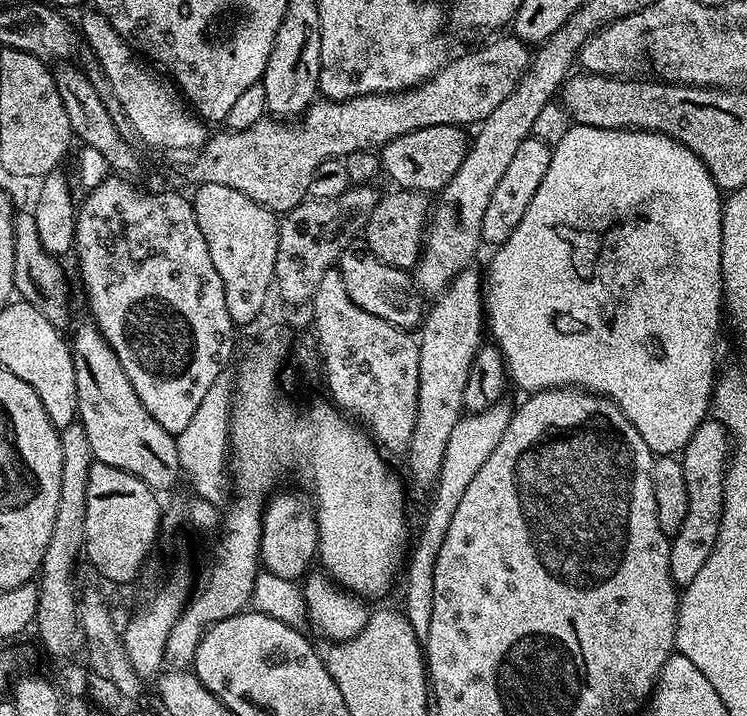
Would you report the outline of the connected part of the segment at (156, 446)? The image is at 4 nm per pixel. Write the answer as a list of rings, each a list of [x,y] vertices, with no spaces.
[[[85,322],[78,325],[76,333],[70,336],[70,347],[78,390],[76,411],[79,423],[86,430],[86,438],[90,438],[93,461],[118,466],[126,470],[126,474],[142,478],[142,482],[157,494],[170,491],[176,479],[182,476],[175,435],[162,430],[162,426],[150,418],[150,410],[142,406],[142,398],[134,394],[130,378],[126,378],[122,362],[118,362],[114,350],[110,350],[106,338],[95,324]]]

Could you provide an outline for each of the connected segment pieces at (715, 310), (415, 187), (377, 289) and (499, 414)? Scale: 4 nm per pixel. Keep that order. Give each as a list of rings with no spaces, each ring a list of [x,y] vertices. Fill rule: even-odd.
[[[573,123],[573,124],[572,124],[572,125],[571,125],[571,126],[569,126],[569,128],[568,128],[568,129],[567,129],[567,130],[566,130],[566,132],[565,132],[565,136],[564,136],[564,137],[562,137],[562,139],[561,139],[561,140],[560,140],[560,141],[558,141],[558,142],[557,142],[557,143],[556,143],[556,144],[555,144],[555,145],[554,145],[554,147],[553,147],[553,150],[552,150],[552,161],[551,161],[551,162],[550,162],[550,170],[546,170],[546,178],[542,178],[542,186],[538,186],[538,194],[534,194],[534,202],[530,202],[530,210],[526,210],[526,214],[525,214],[525,215],[524,215],[524,217],[523,217],[523,218],[522,218],[522,222],[518,222],[518,230],[514,230],[514,234],[513,234],[513,235],[512,235],[512,236],[511,236],[511,237],[510,237],[510,238],[506,238],[506,242],[505,242],[505,243],[504,243],[504,244],[502,244],[502,245],[499,245],[499,247],[497,247],[497,248],[496,248],[496,249],[495,249],[495,251],[493,251],[493,252],[496,252],[496,253],[494,253],[494,254],[493,254],[493,256],[492,256],[492,265],[490,265],[490,266],[489,266],[489,268],[488,268],[488,276],[487,276],[487,272],[486,272],[486,324],[487,324],[487,327],[488,327],[488,328],[489,328],[489,329],[490,329],[490,336],[491,336],[491,339],[492,339],[492,340],[493,340],[493,341],[494,341],[494,342],[495,342],[495,343],[496,343],[496,344],[497,344],[497,346],[498,346],[498,347],[500,347],[500,353],[501,353],[501,354],[503,354],[503,355],[504,355],[504,361],[506,361],[506,363],[508,363],[508,375],[509,375],[509,377],[510,377],[510,380],[511,380],[511,383],[512,383],[512,384],[513,384],[513,385],[515,385],[515,384],[517,384],[517,386],[518,386],[518,387],[520,387],[520,388],[521,388],[521,390],[522,390],[522,391],[524,391],[524,394],[531,394],[531,393],[533,393],[533,392],[543,392],[543,391],[544,391],[544,389],[545,389],[545,388],[562,388],[562,387],[565,387],[565,386],[575,386],[575,387],[577,387],[577,388],[582,388],[582,389],[584,389],[584,391],[586,391],[586,392],[594,392],[594,393],[597,393],[597,394],[599,394],[599,395],[602,395],[602,396],[606,396],[606,397],[608,397],[608,399],[609,399],[609,400],[613,400],[613,402],[614,402],[614,403],[615,403],[615,404],[616,404],[616,405],[618,405],[618,406],[619,406],[619,408],[621,408],[621,409],[622,409],[622,410],[623,410],[623,412],[624,412],[624,413],[625,413],[625,414],[626,414],[626,418],[630,418],[630,422],[631,422],[631,423],[632,423],[632,424],[633,424],[633,425],[634,425],[634,427],[635,427],[635,428],[636,428],[636,429],[637,429],[637,430],[638,430],[638,434],[642,434],[642,438],[643,438],[643,439],[644,439],[644,441],[645,441],[645,442],[646,442],[646,446],[650,446],[650,450],[651,450],[651,451],[652,451],[652,452],[653,452],[653,454],[676,454],[676,453],[679,453],[679,452],[680,452],[680,451],[681,451],[681,450],[683,450],[683,449],[684,449],[684,447],[685,447],[685,446],[686,446],[686,442],[690,442],[690,434],[694,434],[694,430],[698,430],[698,426],[699,426],[699,425],[700,425],[700,423],[701,423],[701,422],[702,422],[702,421],[704,421],[704,419],[705,419],[705,418],[706,418],[706,417],[707,417],[707,416],[708,416],[708,415],[709,415],[709,412],[710,412],[710,409],[711,409],[711,406],[712,406],[712,390],[713,390],[713,388],[715,388],[715,387],[716,387],[716,382],[717,382],[717,379],[718,379],[718,371],[717,371],[717,372],[716,372],[716,335],[718,335],[718,334],[719,334],[719,332],[720,332],[720,312],[721,312],[721,316],[722,316],[722,309],[723,309],[723,308],[724,308],[724,307],[725,307],[725,302],[724,302],[724,279],[723,279],[723,278],[722,278],[722,214],[723,214],[723,213],[724,213],[724,205],[723,205],[723,203],[722,203],[722,190],[721,190],[721,188],[720,188],[720,187],[718,187],[718,186],[717,186],[717,184],[716,184],[716,183],[715,183],[715,182],[714,182],[714,178],[713,178],[713,177],[712,177],[712,175],[710,175],[710,174],[709,174],[709,173],[708,173],[708,171],[707,171],[707,170],[706,170],[706,166],[705,166],[705,165],[704,165],[704,164],[703,164],[703,162],[701,162],[701,160],[699,160],[699,158],[698,158],[698,157],[697,157],[697,156],[696,156],[696,155],[695,155],[695,154],[694,154],[694,153],[693,153],[693,152],[692,152],[692,151],[690,151],[690,150],[689,150],[689,149],[688,149],[688,148],[687,148],[687,147],[686,147],[686,146],[682,146],[682,145],[681,145],[681,144],[679,144],[679,143],[678,143],[678,141],[677,141],[677,140],[675,140],[675,139],[674,139],[674,138],[670,138],[670,137],[669,137],[669,136],[664,136],[664,135],[663,135],[663,134],[662,134],[662,133],[660,133],[660,132],[646,132],[646,131],[643,131],[643,130],[633,130],[633,129],[631,129],[631,128],[595,128],[595,127],[594,127],[594,126],[590,126],[590,125],[589,125],[589,124],[578,124],[578,123]]]
[[[439,124],[414,130],[410,134],[402,134],[388,141],[379,149],[380,167],[383,175],[393,180],[395,187],[410,192],[425,194],[439,193],[441,188],[458,174],[458,166],[466,158],[470,147],[469,137],[464,137],[465,129],[455,124]]]
[[[367,246],[356,247],[345,248],[338,261],[342,282],[346,282],[346,294],[350,294],[350,298],[358,302],[362,310],[390,322],[396,328],[415,329],[426,315],[426,300],[416,287],[413,273],[409,269],[382,262],[382,258],[378,258]]]
[[[501,402],[481,412],[468,412],[461,416],[450,433],[450,442],[446,442],[446,458],[442,458],[442,470],[434,489],[436,501],[429,506],[424,525],[420,528],[420,537],[417,540],[415,537],[406,560],[408,593],[404,596],[402,611],[421,642],[427,641],[430,634],[430,614],[434,614],[434,562],[438,558],[442,538],[446,538],[446,530],[450,530],[454,510],[458,510],[458,502],[462,502],[462,494],[466,494],[466,486],[474,482],[474,474],[482,470],[486,458],[490,458],[498,442],[502,442],[502,434],[506,434],[506,426],[510,426],[513,411],[513,405]]]

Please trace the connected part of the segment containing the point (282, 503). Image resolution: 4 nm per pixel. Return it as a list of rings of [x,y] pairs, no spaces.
[[[278,492],[269,495],[264,505],[264,517],[260,519],[260,563],[265,571],[278,574],[278,578],[300,582],[309,575],[308,567],[318,556],[320,539],[314,505],[307,495]]]

